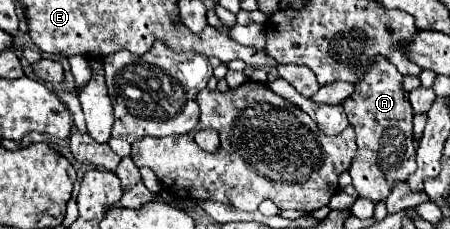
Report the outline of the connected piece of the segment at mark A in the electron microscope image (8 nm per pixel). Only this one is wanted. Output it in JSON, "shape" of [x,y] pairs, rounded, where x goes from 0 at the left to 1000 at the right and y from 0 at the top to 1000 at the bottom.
{"shape":[[[833,253],[807,349],[789,367],[789,410],[762,445],[762,472],[793,585],[793,681],[776,734],[784,812],[798,856],[820,865],[833,891],[860,873],[869,830],[927,742],[918,480],[896,393],[896,332],[856,253]]]}

